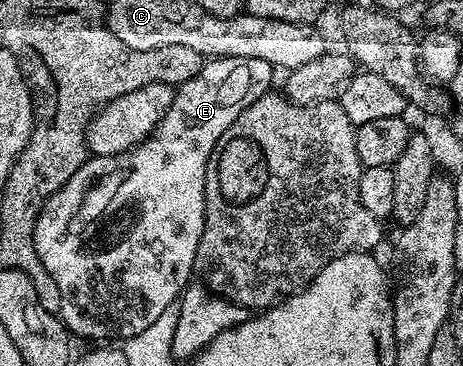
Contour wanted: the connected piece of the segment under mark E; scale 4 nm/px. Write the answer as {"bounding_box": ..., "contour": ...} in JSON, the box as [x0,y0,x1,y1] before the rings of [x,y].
{"bounding_box":[35,56,273,342],"contour":[[[221,56],[211,58],[204,63],[203,68],[196,76],[189,78],[185,83],[175,88],[175,97],[161,122],[151,131],[143,143],[136,148],[130,148],[128,152],[113,154],[112,156],[91,156],[61,186],[61,190],[53,193],[39,212],[37,226],[35,227],[35,245],[37,254],[41,262],[45,262],[45,270],[53,274],[53,282],[57,282],[57,287],[61,289],[61,319],[67,326],[68,333],[76,337],[84,336],[87,342],[119,342],[125,341],[130,336],[141,334],[141,330],[146,330],[148,326],[153,326],[165,310],[172,307],[182,297],[184,288],[192,279],[195,270],[195,255],[199,239],[203,233],[203,219],[205,218],[205,182],[207,181],[207,164],[211,161],[211,151],[217,146],[221,134],[233,126],[233,122],[240,116],[245,108],[253,106],[257,98],[268,95],[272,91],[271,75],[273,69],[269,62],[261,62],[261,58],[233,58],[232,56]]]}

